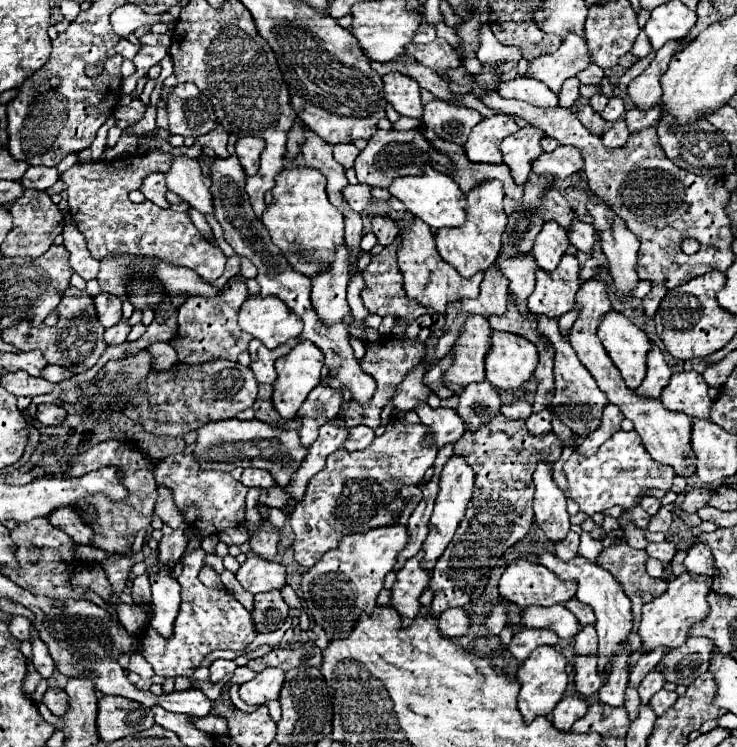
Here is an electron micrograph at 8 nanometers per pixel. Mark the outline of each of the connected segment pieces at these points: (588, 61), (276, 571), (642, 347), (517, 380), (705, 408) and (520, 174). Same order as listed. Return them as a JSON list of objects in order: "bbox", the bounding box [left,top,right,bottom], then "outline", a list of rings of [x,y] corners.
[{"bbox":[530,33,592,93],"outline":[[[568,33],[556,53],[536,57],[530,63],[530,77],[548,85],[554,93],[560,91],[564,79],[574,77],[578,71],[592,65],[592,57],[588,57],[586,39],[578,33]]]},{"bbox":[238,557,286,593],"outline":[[[248,557],[238,573],[238,583],[250,593],[264,593],[272,589],[282,589],[286,585],[286,565],[276,561],[266,561],[260,557]]]},{"bbox":[598,311,650,387],"outline":[[[608,311],[598,327],[598,337],[614,365],[620,369],[628,387],[640,387],[646,375],[646,353],[650,351],[648,335],[638,329],[626,315]]]},{"bbox":[486,331,538,389],"outline":[[[492,331],[492,349],[486,355],[486,381],[496,389],[518,389],[530,381],[538,365],[538,349],[528,339]]]},{"bbox":[660,371,712,419],"outline":[[[682,371],[674,373],[660,395],[666,409],[682,411],[688,417],[702,417],[710,419],[710,405],[712,399],[708,395],[708,385],[704,383],[702,375],[696,371]]]},{"bbox":[500,125,546,183],"outline":[[[526,125],[502,141],[500,151],[504,155],[504,163],[512,169],[516,183],[528,181],[528,175],[532,169],[530,163],[544,153],[540,147],[540,141],[544,139],[544,135],[546,133],[540,133],[536,125]]]}]

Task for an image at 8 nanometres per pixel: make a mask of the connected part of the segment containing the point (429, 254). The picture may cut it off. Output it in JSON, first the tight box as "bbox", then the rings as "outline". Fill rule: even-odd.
{"bbox":[398,219,484,315],"outline":[[[416,219],[416,221],[400,221],[400,249],[398,249],[398,267],[404,275],[404,291],[410,299],[418,301],[424,307],[430,307],[432,311],[446,315],[446,307],[450,303],[456,303],[466,297],[478,297],[480,283],[484,279],[484,273],[476,273],[470,279],[460,277],[452,265],[448,265],[438,253],[436,253],[436,241],[430,227]]]}

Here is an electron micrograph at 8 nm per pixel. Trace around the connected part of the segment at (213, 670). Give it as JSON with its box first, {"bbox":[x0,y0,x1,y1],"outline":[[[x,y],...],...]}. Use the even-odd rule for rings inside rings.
{"bbox":[210,659,236,683],"outline":[[[216,659],[210,665],[210,681],[218,683],[218,681],[226,681],[234,671],[236,671],[236,663],[234,661],[226,661],[226,659]]]}

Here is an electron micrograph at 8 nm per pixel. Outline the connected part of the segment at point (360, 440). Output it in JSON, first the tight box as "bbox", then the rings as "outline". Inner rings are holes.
{"bbox":[344,425,376,451],"outline":[[[354,425],[354,427],[350,427],[350,437],[344,443],[344,449],[348,449],[348,451],[362,451],[374,441],[374,437],[376,437],[374,429],[370,429],[366,425]]]}

